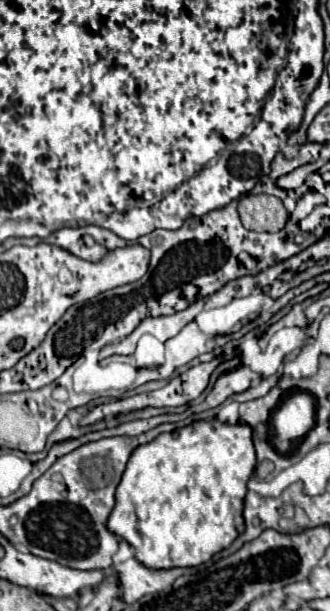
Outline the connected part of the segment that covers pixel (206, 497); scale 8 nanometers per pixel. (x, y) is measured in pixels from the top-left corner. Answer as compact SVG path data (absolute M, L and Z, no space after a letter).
M194 421L172 433L162 433L154 441L140 445L130 455L122 481L116 489L116 505L108 519L108 529L134 549L134 557L150 569L198 567L216 553L230 547L244 531L242 503L246 483L252 477L256 453L252 429L244 423L228 425L214 421Z

